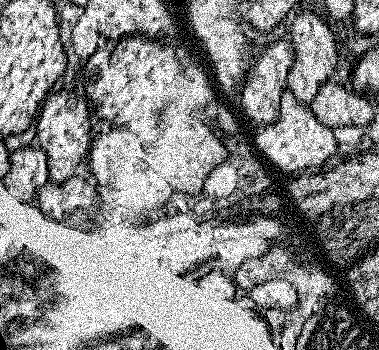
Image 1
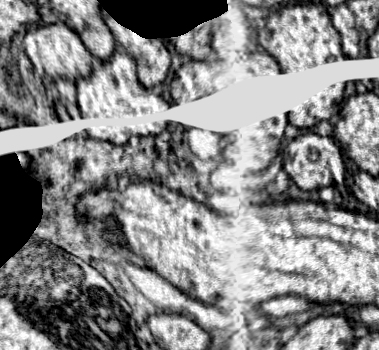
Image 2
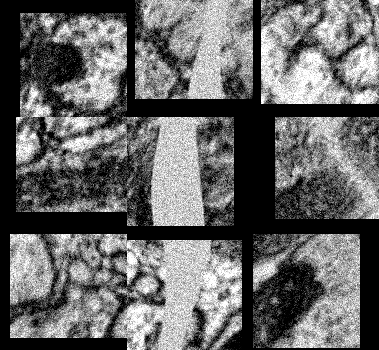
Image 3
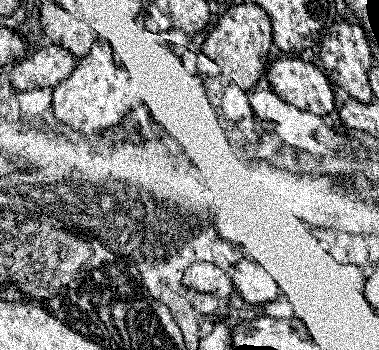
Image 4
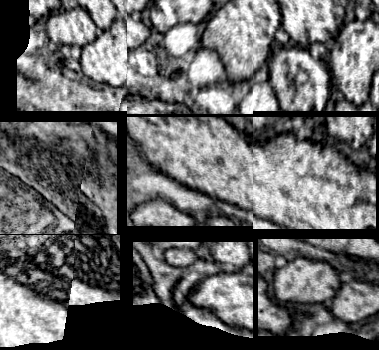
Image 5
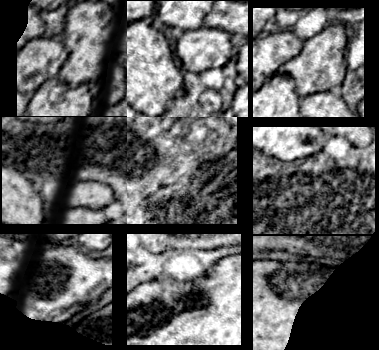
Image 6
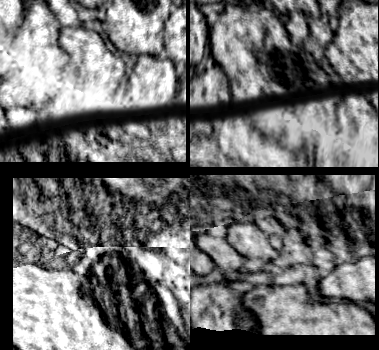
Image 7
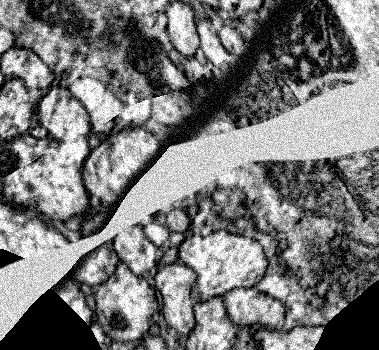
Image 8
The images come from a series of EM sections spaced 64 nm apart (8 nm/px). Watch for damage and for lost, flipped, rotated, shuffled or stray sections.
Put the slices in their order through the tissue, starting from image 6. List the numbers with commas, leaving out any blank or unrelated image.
6, 3, 7, 8, 4, 1, 5, 2

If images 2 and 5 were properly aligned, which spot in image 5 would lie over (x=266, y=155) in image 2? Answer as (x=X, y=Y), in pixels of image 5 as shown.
(x=256, y=54)

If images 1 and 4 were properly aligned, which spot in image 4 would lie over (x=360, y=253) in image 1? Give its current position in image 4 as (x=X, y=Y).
(x=85, y=228)

